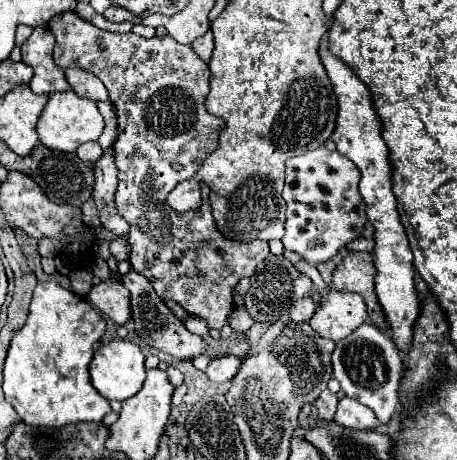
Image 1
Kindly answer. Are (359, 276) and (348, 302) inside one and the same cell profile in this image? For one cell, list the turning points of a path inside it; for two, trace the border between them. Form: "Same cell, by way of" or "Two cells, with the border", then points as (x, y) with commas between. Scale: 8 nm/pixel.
Two cells, with the border (332, 287), (337, 289), (337, 291), (359, 293), (365, 300), (369, 321)

